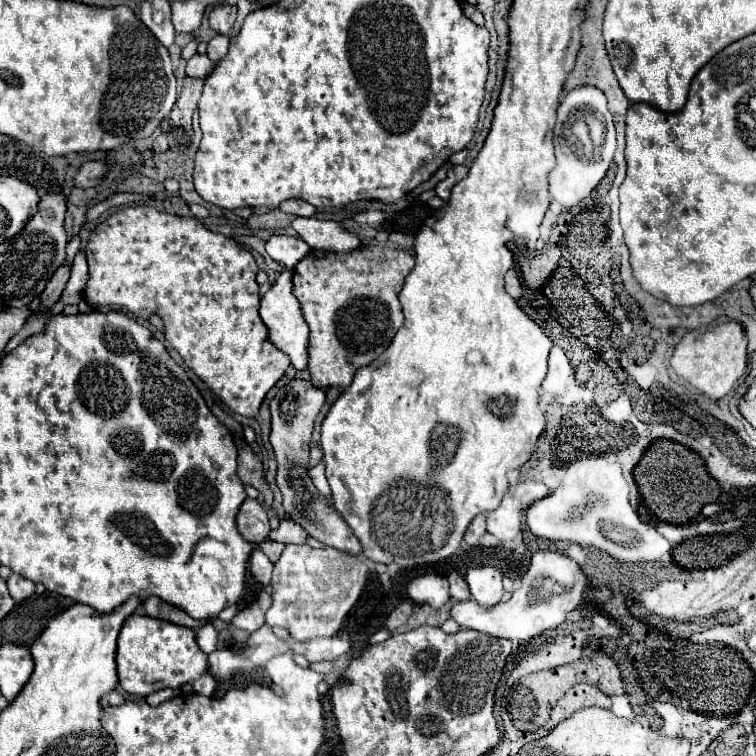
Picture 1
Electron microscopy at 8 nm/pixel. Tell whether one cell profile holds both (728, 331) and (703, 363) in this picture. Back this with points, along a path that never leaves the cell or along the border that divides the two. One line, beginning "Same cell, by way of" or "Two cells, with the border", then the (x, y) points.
Same cell, by way of (714, 347)

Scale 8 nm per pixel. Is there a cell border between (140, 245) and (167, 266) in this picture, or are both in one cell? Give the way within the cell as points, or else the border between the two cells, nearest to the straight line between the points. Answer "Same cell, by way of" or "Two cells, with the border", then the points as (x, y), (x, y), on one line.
Same cell, by way of (154, 254)

